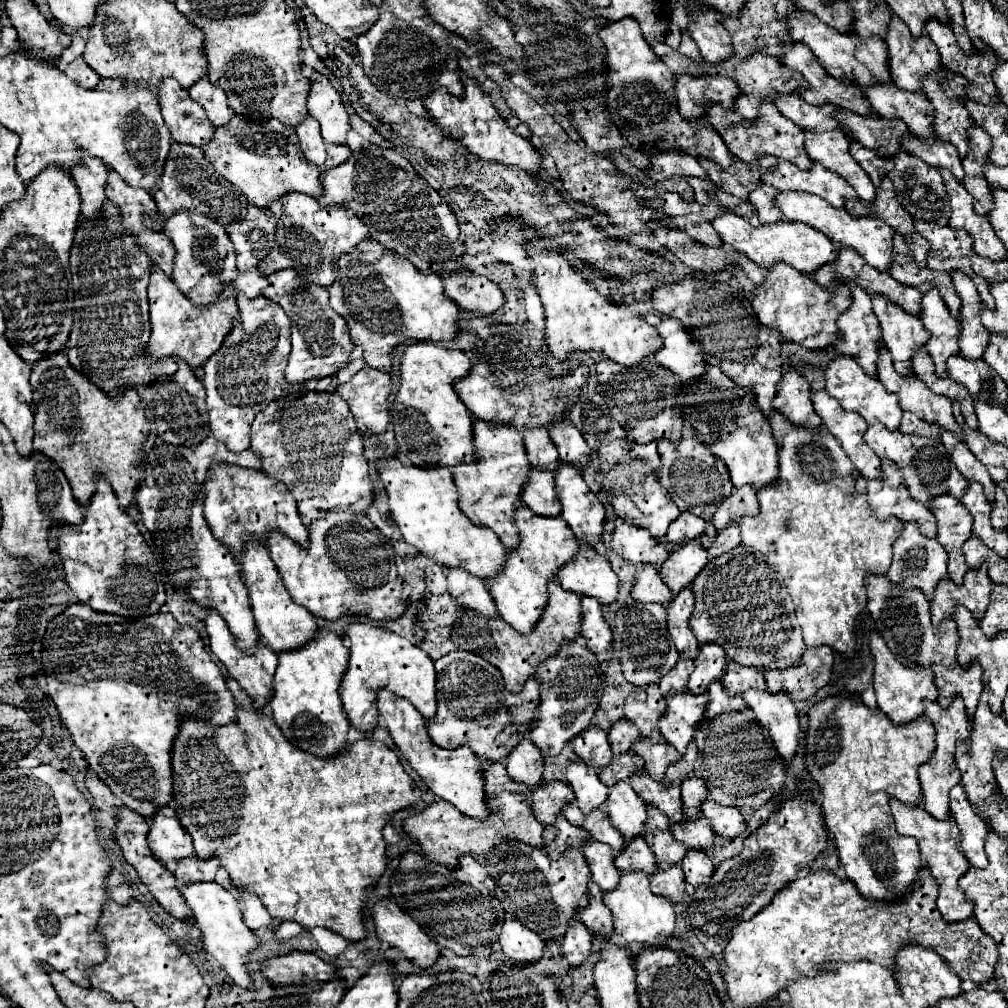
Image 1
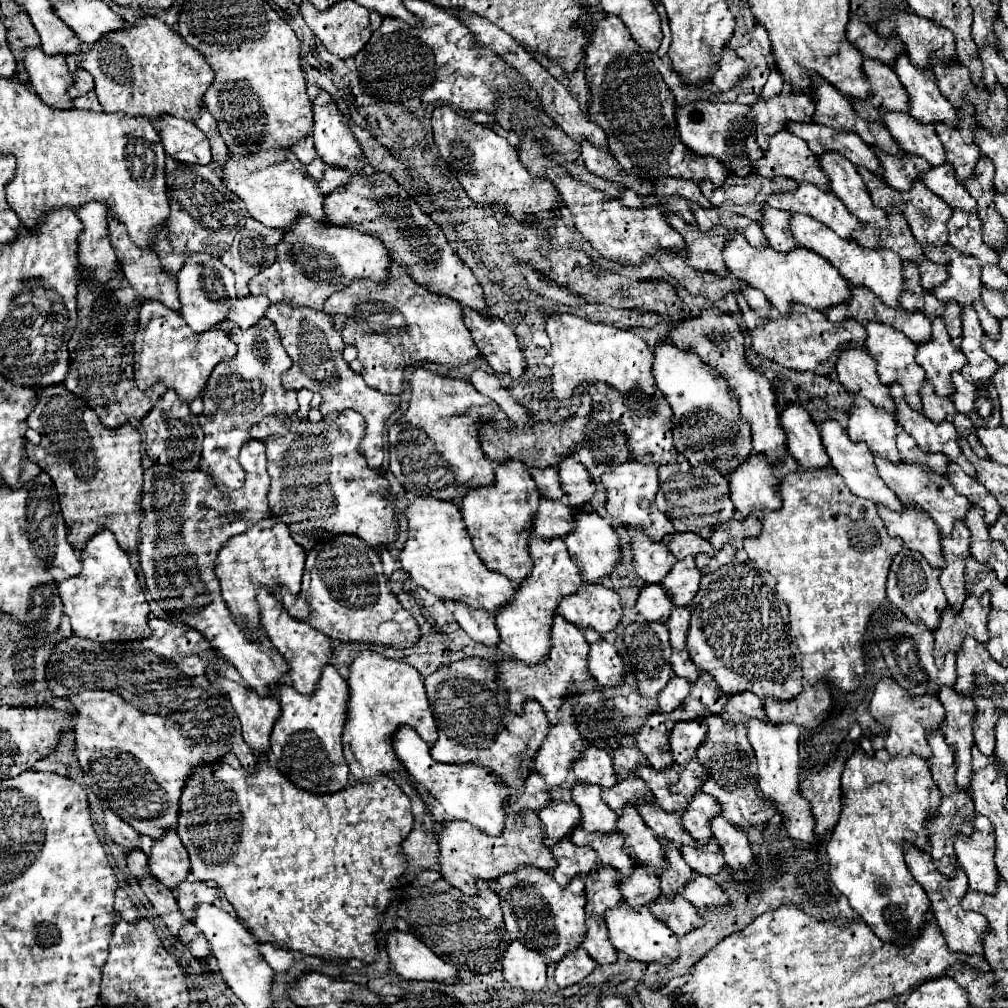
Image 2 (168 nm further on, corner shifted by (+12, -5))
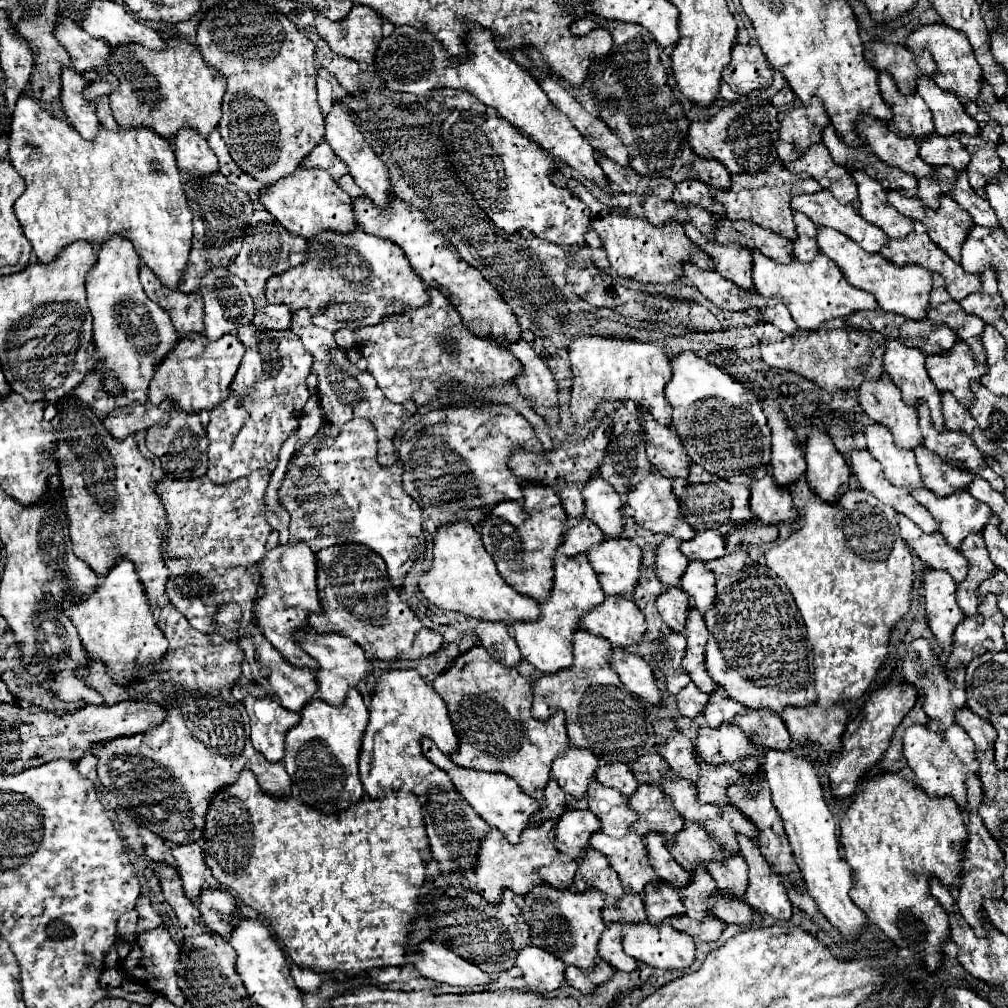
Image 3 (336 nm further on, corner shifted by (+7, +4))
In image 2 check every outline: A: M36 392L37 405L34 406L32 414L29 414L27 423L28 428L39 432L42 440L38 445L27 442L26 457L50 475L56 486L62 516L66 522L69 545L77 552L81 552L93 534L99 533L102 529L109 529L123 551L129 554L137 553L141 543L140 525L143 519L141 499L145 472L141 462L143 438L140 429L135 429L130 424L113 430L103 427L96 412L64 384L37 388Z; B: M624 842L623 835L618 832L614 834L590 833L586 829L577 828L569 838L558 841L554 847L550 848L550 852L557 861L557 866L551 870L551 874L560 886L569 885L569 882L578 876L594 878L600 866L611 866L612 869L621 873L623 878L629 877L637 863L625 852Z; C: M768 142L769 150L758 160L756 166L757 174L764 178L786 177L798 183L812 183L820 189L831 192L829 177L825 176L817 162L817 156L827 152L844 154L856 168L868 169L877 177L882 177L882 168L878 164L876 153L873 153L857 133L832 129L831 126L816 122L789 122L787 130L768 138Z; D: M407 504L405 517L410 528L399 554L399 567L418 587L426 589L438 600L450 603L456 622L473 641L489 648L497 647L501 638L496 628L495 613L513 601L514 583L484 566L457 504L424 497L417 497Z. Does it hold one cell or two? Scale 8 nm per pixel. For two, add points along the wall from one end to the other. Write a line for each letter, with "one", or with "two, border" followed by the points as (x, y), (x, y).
A: one
B: two, border (569, 839), (578, 845), (588, 846), (595, 853), (601, 865)
C: two, border (787, 130), (795, 136), (799, 136), (817, 155)
D: two, border (450, 603), (458, 601), (474, 608), (483, 608), (494, 614)

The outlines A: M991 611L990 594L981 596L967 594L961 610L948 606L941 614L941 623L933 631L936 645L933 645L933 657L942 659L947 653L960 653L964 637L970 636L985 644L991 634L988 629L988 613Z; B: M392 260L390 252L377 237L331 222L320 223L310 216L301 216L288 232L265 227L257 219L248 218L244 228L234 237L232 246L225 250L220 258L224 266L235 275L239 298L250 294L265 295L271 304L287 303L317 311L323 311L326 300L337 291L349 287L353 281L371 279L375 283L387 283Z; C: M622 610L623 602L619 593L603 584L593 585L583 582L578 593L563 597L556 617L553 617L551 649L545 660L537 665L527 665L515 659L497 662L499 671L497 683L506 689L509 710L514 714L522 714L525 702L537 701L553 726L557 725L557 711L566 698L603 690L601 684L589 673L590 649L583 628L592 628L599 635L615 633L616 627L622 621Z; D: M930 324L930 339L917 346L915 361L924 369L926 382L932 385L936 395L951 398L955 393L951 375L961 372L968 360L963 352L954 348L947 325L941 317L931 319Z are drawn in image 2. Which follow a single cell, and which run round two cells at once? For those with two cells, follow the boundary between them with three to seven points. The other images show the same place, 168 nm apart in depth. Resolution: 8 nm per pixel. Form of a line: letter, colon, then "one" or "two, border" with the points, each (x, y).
A: one
B: two, border (285, 232), (276, 245), (277, 258), (262, 268), (248, 282), (247, 287), (250, 293)
C: two, border (557, 614), (559, 613), (568, 621), (582, 628)
D: one

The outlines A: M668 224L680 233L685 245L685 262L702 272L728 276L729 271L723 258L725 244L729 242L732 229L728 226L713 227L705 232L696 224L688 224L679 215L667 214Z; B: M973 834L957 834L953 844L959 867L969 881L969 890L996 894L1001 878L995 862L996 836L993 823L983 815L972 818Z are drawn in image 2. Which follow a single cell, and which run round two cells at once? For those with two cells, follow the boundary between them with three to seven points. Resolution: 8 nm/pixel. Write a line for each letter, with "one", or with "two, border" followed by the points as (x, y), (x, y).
A: one
B: one

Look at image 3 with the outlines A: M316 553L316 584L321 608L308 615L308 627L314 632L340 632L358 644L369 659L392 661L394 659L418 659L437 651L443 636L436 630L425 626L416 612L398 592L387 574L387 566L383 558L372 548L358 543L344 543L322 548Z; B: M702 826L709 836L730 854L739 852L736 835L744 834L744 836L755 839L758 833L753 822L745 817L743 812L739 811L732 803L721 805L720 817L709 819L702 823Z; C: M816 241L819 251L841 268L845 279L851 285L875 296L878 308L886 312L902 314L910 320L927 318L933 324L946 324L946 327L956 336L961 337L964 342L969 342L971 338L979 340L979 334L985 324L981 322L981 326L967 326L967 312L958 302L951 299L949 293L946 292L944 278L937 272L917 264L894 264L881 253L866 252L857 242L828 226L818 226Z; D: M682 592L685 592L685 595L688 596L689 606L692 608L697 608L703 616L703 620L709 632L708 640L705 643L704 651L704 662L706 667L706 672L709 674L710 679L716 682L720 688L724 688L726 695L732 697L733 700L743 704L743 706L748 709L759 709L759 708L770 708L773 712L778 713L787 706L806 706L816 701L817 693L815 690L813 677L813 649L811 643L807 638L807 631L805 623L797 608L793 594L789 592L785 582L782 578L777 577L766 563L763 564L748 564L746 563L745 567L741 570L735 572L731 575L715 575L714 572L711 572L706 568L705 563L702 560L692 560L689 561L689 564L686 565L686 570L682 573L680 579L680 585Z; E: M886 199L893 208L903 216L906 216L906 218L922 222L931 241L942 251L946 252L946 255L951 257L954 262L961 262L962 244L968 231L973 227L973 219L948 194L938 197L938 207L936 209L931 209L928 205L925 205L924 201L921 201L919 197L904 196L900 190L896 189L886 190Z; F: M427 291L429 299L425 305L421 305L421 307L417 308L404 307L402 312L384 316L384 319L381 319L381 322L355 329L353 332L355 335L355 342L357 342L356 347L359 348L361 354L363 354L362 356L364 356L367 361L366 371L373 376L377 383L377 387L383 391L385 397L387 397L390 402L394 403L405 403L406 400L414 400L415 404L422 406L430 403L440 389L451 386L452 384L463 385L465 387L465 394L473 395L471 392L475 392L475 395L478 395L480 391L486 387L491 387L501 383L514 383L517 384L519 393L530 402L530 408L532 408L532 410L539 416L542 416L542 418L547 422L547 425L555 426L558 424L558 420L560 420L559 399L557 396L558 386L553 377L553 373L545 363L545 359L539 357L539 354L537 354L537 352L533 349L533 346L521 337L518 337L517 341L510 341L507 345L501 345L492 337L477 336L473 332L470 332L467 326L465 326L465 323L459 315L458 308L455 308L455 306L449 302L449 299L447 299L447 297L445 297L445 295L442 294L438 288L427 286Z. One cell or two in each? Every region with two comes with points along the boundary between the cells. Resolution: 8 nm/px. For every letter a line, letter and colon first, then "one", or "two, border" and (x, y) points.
A: one
B: one
C: two, border (930, 271), (931, 286), (928, 292), (926, 317)
D: two, border (716, 575), (714, 600), (703, 614)
E: one
F: two, border (506, 345), (506, 348), (517, 360), (520, 368), (520, 371), (512, 379), (513, 382)

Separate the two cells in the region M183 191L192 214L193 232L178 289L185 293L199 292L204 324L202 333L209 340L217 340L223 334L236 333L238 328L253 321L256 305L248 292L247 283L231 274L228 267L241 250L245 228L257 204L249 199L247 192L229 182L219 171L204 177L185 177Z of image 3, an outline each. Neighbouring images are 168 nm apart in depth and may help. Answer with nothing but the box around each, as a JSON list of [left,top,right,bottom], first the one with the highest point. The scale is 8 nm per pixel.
[[178,171,257,293],[198,268,256,340]]

